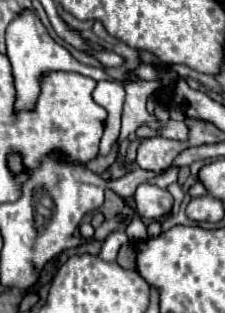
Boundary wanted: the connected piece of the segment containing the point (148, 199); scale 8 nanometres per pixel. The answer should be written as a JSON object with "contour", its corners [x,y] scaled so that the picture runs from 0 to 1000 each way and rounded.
{"contour":[[[622,588],[596,620],[596,639],[613,684],[658,703],[702,703],[747,690],[773,652],[773,633],[756,626],[747,607],[720,607],[676,588]]]}

